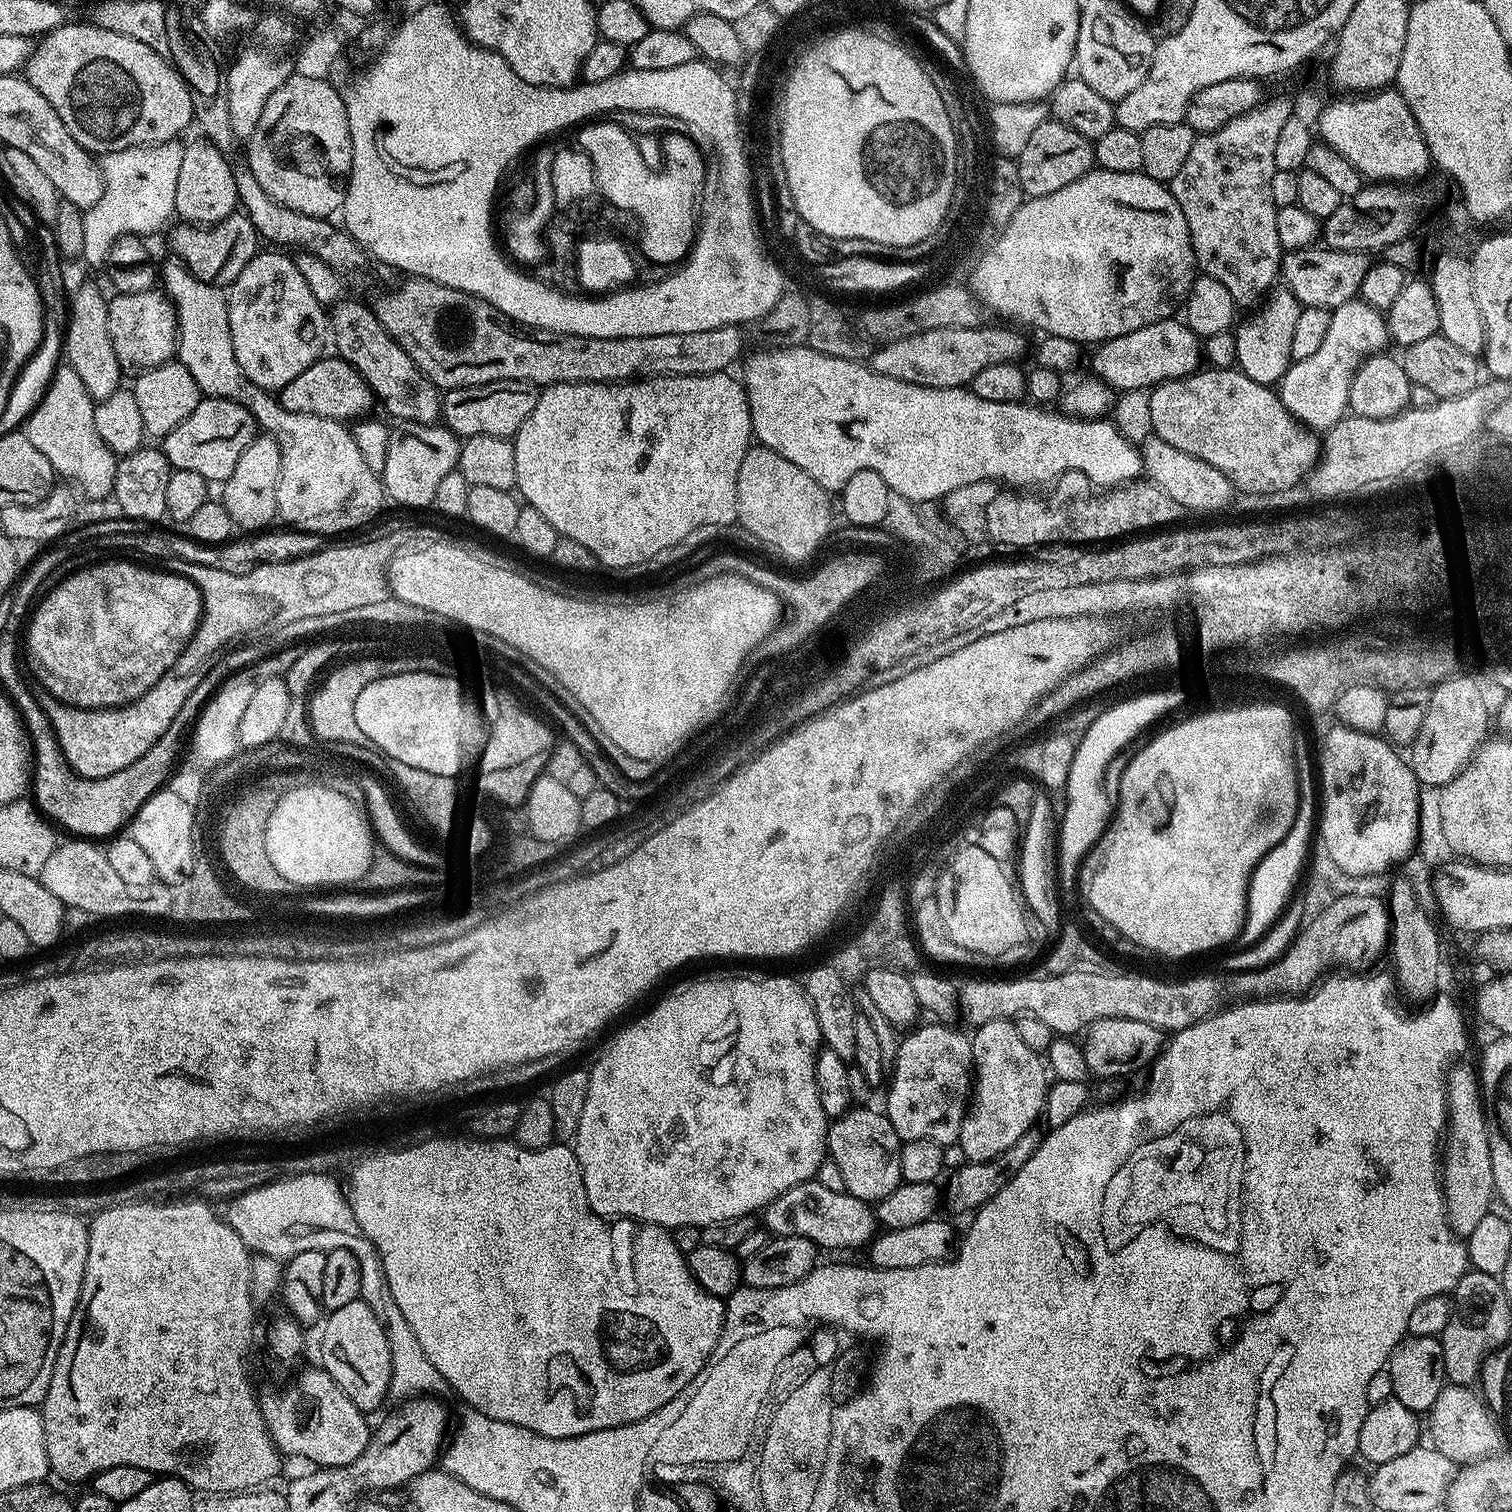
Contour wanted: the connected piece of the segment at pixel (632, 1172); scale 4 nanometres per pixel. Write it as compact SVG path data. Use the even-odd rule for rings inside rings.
M768 976L765 980L696 980L689 988L654 1005L645 1016L638 1017L613 1038L612 1045L588 1072L588 1093L582 1106L582 1118L578 1118L574 1151L592 1209L605 1218L627 1218L665 1230L683 1224L702 1229L714 1222L759 1213L786 1194L786 1190L813 1179L826 1159L830 1127L830 1117L822 1110L822 1102L818 1102L815 1078L816 1060L821 1051L818 1014L812 998L801 981L799 984L788 976Z

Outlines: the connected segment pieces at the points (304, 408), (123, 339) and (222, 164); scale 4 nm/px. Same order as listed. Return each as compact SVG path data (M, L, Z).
M328 354L316 360L294 382L290 382L286 387L279 389L278 399L280 405L291 412L307 412L310 416L321 416L331 420L341 422L356 422L367 417L368 412L374 405L374 393L372 387L358 374L354 366L350 366L346 361Z
M150 287L136 294L122 292L113 295L108 302L110 342L114 342L114 354L118 354L121 369L133 368L139 374L167 364L178 352L178 325L176 305L163 291Z
M207 138L199 139L184 144L182 166L178 169L176 212L192 222L224 220L238 208L236 173L220 146Z

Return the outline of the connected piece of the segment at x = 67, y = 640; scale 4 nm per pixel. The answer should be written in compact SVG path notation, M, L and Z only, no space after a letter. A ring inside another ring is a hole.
M108 560L75 572L73 571L70 575L63 577L37 603L32 615L29 617L24 637L26 636L26 652L30 660L30 666L38 677L43 678L45 684L51 690L49 693L53 697L70 703L75 707L117 707L124 703L134 701L144 694L150 686L156 684L161 676L172 667L180 651L182 651L192 633L196 631L196 627L200 621L200 615L203 612L203 600L200 591L189 579L186 579L182 575L171 573L167 570L161 570L160 572L126 560Z

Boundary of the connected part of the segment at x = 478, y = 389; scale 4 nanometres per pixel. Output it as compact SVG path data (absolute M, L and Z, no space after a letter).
M495 380L469 388L454 388L443 393L442 420L460 438L478 434L512 438L522 422L530 418L530 410L534 410L537 395L537 389L525 380Z

